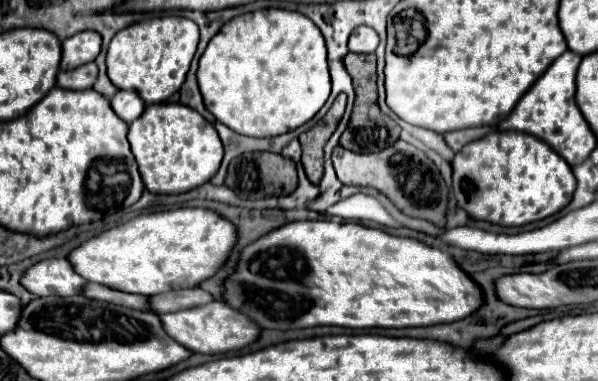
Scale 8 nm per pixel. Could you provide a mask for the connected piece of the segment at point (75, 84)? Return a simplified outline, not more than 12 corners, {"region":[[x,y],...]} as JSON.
{"region":[[97,64],[59,72],[57,86],[67,90],[93,88]]}

